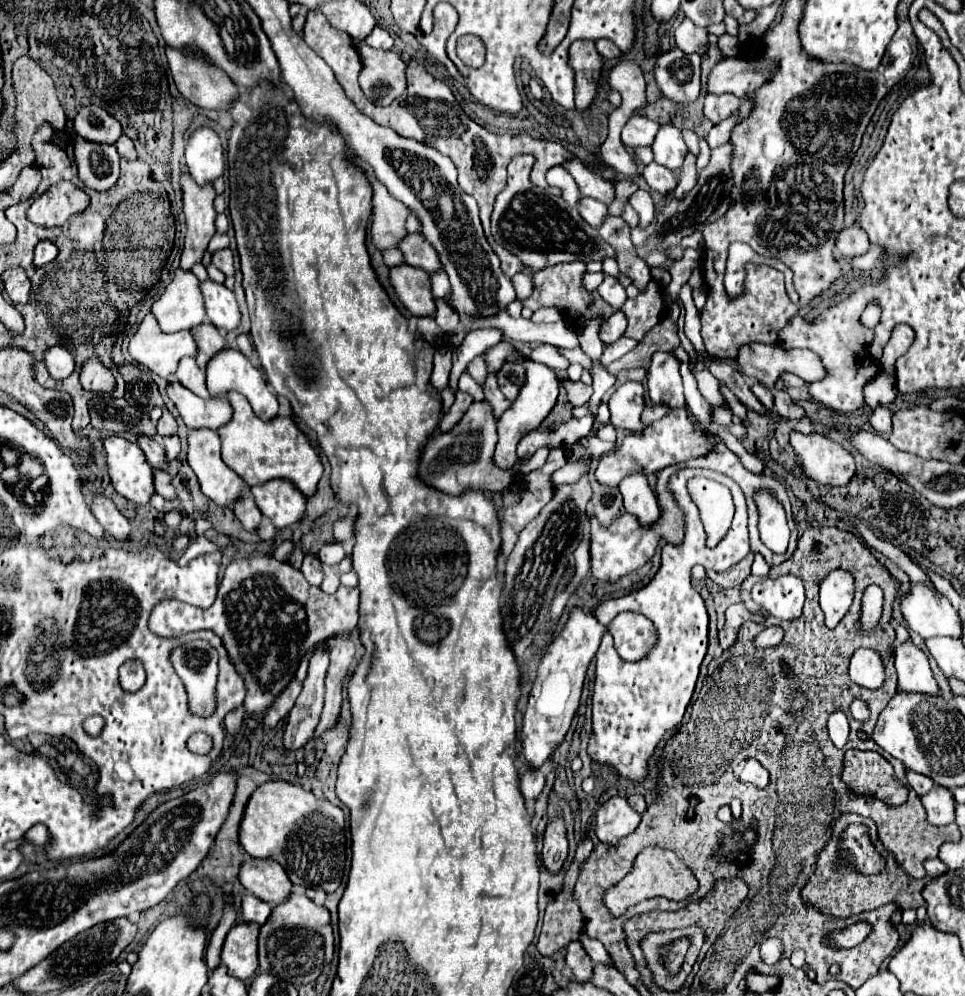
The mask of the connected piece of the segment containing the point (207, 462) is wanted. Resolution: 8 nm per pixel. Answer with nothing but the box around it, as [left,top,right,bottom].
[188,429,246,507]

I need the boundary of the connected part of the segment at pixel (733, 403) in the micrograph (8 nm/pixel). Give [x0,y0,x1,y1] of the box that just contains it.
[720,383,746,421]

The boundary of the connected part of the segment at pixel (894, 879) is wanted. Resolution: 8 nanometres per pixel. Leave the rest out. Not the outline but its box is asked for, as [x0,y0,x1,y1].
[802,813,926,919]

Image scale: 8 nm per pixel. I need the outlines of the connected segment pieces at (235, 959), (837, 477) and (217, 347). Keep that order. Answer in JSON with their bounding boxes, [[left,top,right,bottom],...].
[[222,923,260,979],[790,433,856,485],[192,323,228,369]]

